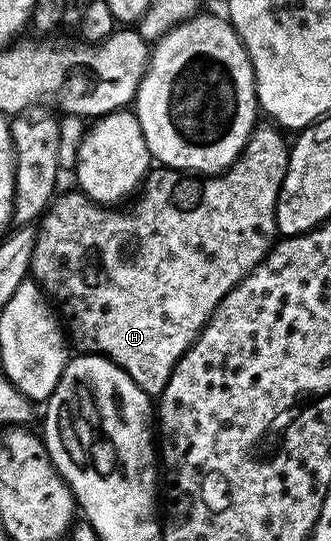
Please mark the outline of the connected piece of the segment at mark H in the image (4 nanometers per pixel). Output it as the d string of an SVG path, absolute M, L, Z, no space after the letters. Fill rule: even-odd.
M259 122L255 126L254 132L248 137L240 157L236 157L236 161L227 171L207 178L205 182L193 174L173 171L171 167L159 166L157 169L151 170L143 179L140 194L133 202L126 205L131 205L131 207L123 206L119 209L114 205L93 203L87 195L82 194L81 190L78 189L73 189L74 191L68 192L67 195L59 194L46 208L40 222L37 224L35 249L32 251L29 274L34 282L56 304L57 310L68 328L69 342L73 346L75 343L79 352L105 355L120 369L126 370L129 377L132 377L132 380L144 393L151 397L161 396L164 385L168 385L168 377L172 377L172 369L176 369L180 357L184 357L184 353L194 344L198 334L206 328L206 322L210 319L210 314L220 305L220 301L225 295L270 252L270 248L274 246L279 238L280 234L276 223L277 197L280 193L281 183L284 181L285 171L288 169L290 153L288 139L286 141L285 137L287 138L273 122Z

